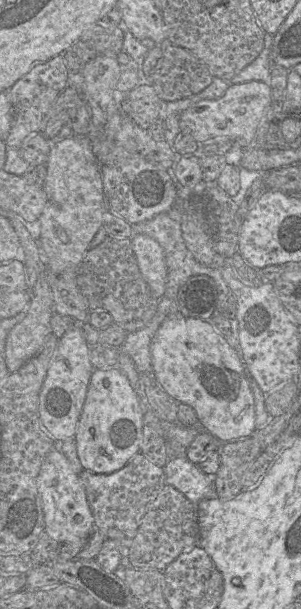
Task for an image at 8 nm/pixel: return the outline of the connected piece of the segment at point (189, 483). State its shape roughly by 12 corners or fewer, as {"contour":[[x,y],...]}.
{"contour":[[186,456],[169,458],[165,482],[195,506],[213,495],[214,476]]}

